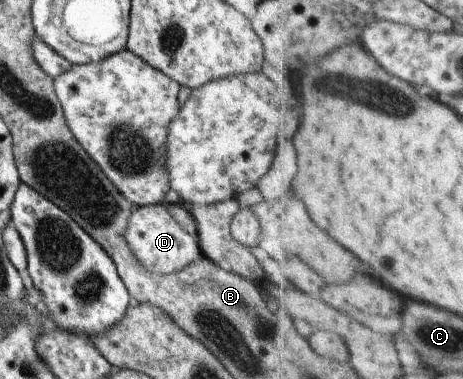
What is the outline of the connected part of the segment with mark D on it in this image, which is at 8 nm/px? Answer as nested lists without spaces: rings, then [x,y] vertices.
[[[163,203],[133,207],[125,227],[125,241],[141,267],[155,275],[169,275],[201,257],[196,239],[173,221]]]

